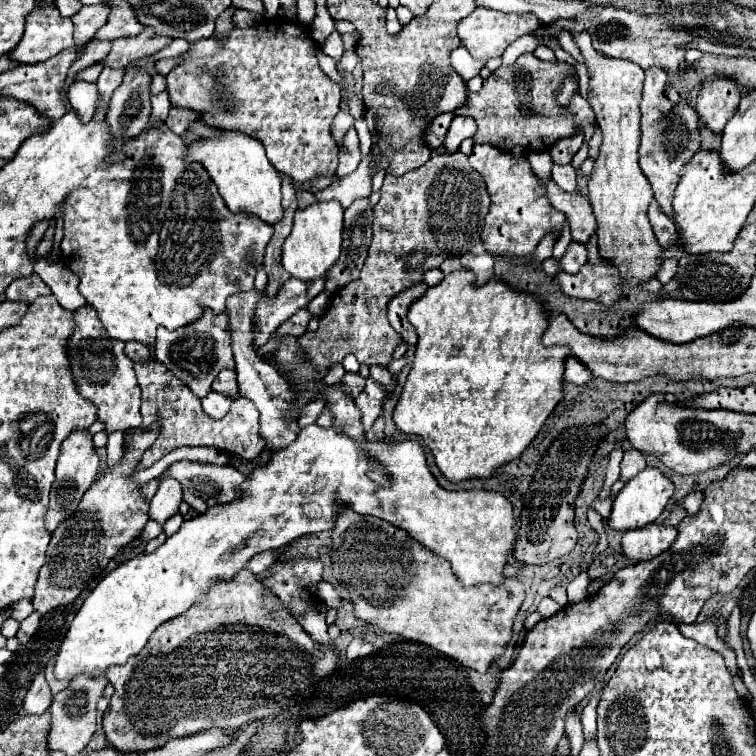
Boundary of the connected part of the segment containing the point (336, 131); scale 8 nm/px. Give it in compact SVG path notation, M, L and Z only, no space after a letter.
M340 111L340 113L336 115L334 125L332 125L332 137L334 137L334 141L338 143L340 149L344 147L346 131L348 131L352 125L354 125L354 117L352 117L352 115L348 115L348 113L344 113L344 111Z

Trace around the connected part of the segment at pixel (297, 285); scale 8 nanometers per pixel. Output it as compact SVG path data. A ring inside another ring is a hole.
M324 277L312 283L302 283L300 279L288 279L288 283L284 283L284 287L280 287L280 295L276 295L276 299L268 299L262 297L256 305L256 321L260 331L254 335L254 345L262 347L264 343L268 343L268 339L272 337L272 333L288 319L292 317L296 311L308 307L308 303L324 291Z

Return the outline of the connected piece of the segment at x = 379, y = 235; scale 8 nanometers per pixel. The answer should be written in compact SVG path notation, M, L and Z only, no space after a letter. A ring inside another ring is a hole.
M462 151L436 155L422 167L408 171L402 177L386 175L384 185L380 189L380 201L374 207L374 239L368 249L368 259L360 271L360 277L348 283L342 291L338 291L332 297L330 309L320 317L318 331L306 331L300 337L300 345L306 351L310 363L318 369L318 373L328 371L334 363L342 363L344 355L348 353L354 353L356 359L366 365L388 365L392 359L392 351L404 343L404 339L400 339L400 335L390 327L386 319L388 303L400 291L406 291L416 283L422 283L424 271L440 267L444 259L462 257L474 245L478 245L488 205L490 199L484 187L484 179L478 171L472 171L468 155L464 155Z

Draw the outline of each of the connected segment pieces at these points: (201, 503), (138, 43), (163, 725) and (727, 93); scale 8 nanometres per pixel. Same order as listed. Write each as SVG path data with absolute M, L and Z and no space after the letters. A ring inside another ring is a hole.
M190 461L172 463L164 475L174 477L182 483L184 501L198 513L236 499L236 491L240 491L240 483L246 479L246 475L230 465L216 467Z
M144 27L144 31L136 37L124 37L124 39L116 39L112 43L110 53L100 61L104 67L126 67L130 63L136 63L142 57L154 55L160 49L168 47L172 43L172 37L162 37L156 35L156 31L152 31L152 27Z
M244 569L244 571L240 571L240 575L236 575L236 579L214 583L208 589L208 593L204 595L204 599L196 607L190 607L184 615L164 623L164 627L160 627L160 631L154 631L152 633L152 641L144 647L144 651L140 655L128 659L128 663L122 665L122 667L108 669L106 671L106 679L114 685L114 695L110 699L108 711L104 713L102 725L104 725L104 733L106 733L106 739L110 741L110 745L114 749L118 749L118 751L152 751L152 747L162 747L164 743L168 743L168 739L180 739L180 735L192 735L192 731L208 731L208 727L240 727L242 729L248 723L254 723L254 721L260 721L260 719L268 719L268 717L276 717L278 713L282 713L282 711L306 701L316 691L318 683L338 669L340 651L334 645L316 643L302 629L302 625L292 615L288 615L288 611L284 611L284 607L280 607L278 611L266 611L264 609L264 599L266 599L264 583L250 569ZM134 697L140 703L144 701L144 705L140 707L136 703L130 703Z
M716 75L708 81L702 81L696 111L700 119L706 123L708 129L720 133L726 125L726 121L736 111L736 105L740 101L740 87L736 79L730 79L728 75Z

